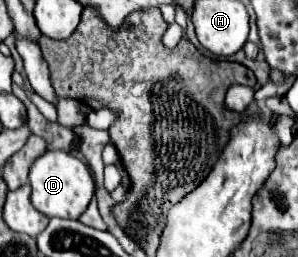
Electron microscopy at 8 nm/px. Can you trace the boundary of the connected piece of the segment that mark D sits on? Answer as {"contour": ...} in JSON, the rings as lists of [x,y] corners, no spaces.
{"contour":[[[47,150],[39,160],[35,160],[29,172],[29,184],[33,188],[31,192],[33,206],[49,218],[57,216],[79,220],[79,216],[87,210],[91,198],[95,196],[95,182],[91,178],[89,168],[79,158],[63,150]]]}

